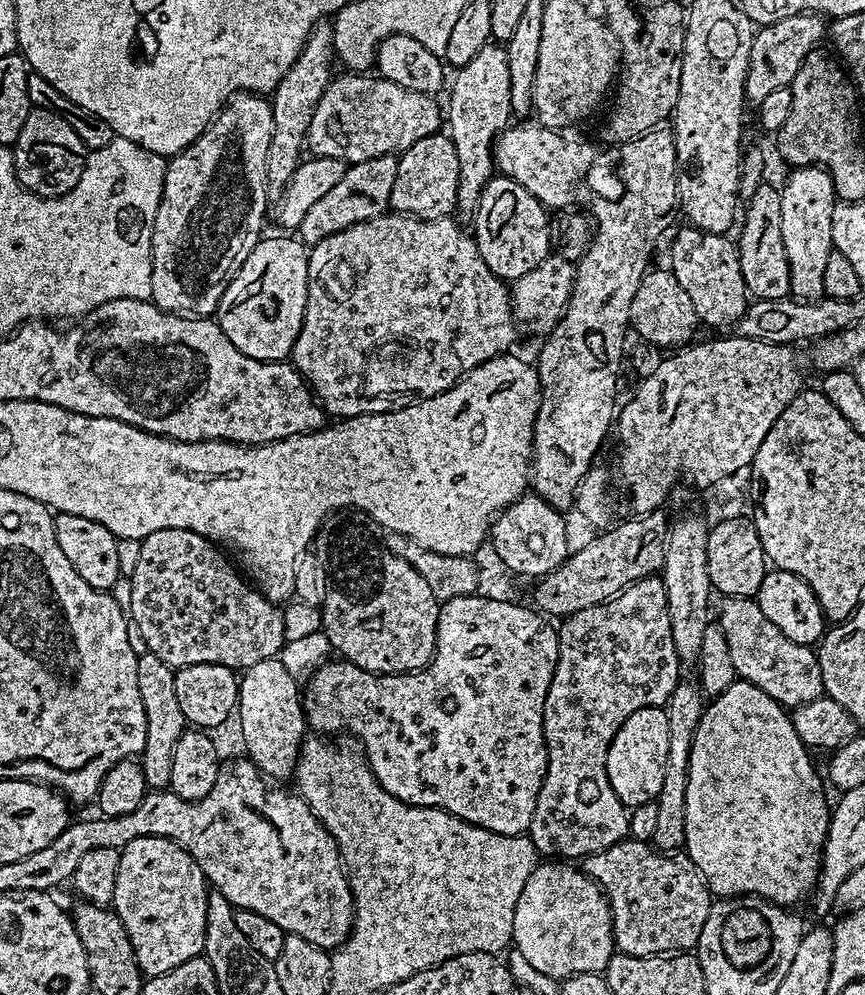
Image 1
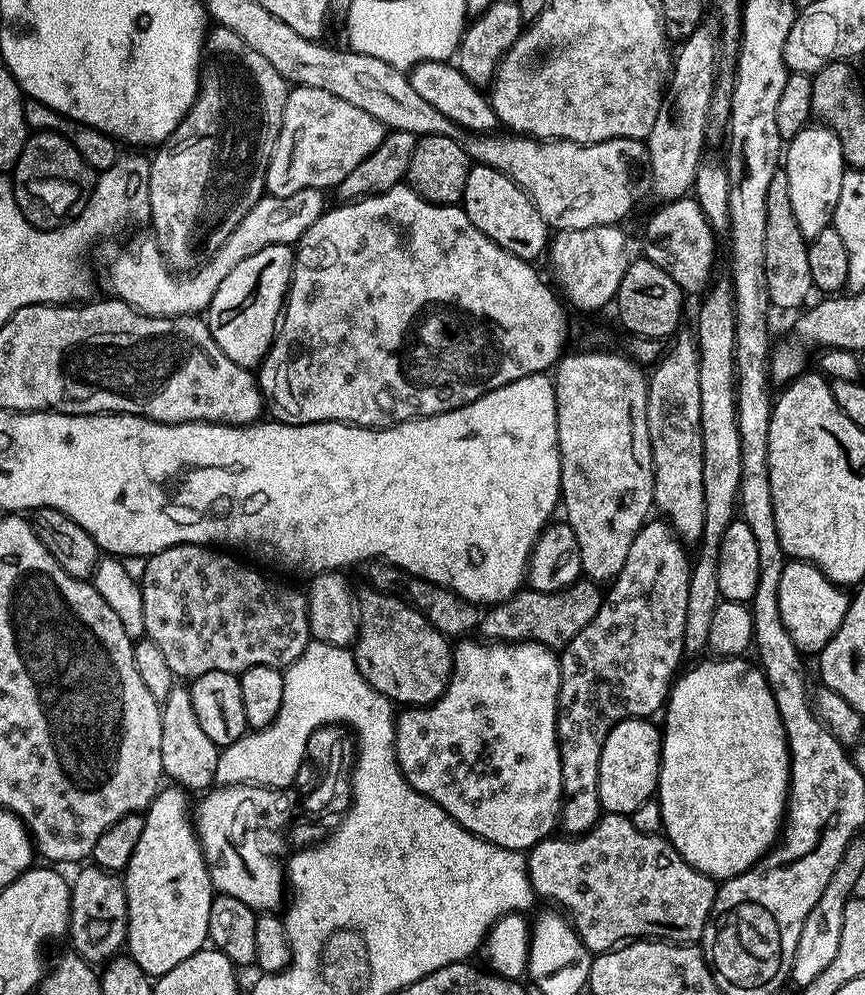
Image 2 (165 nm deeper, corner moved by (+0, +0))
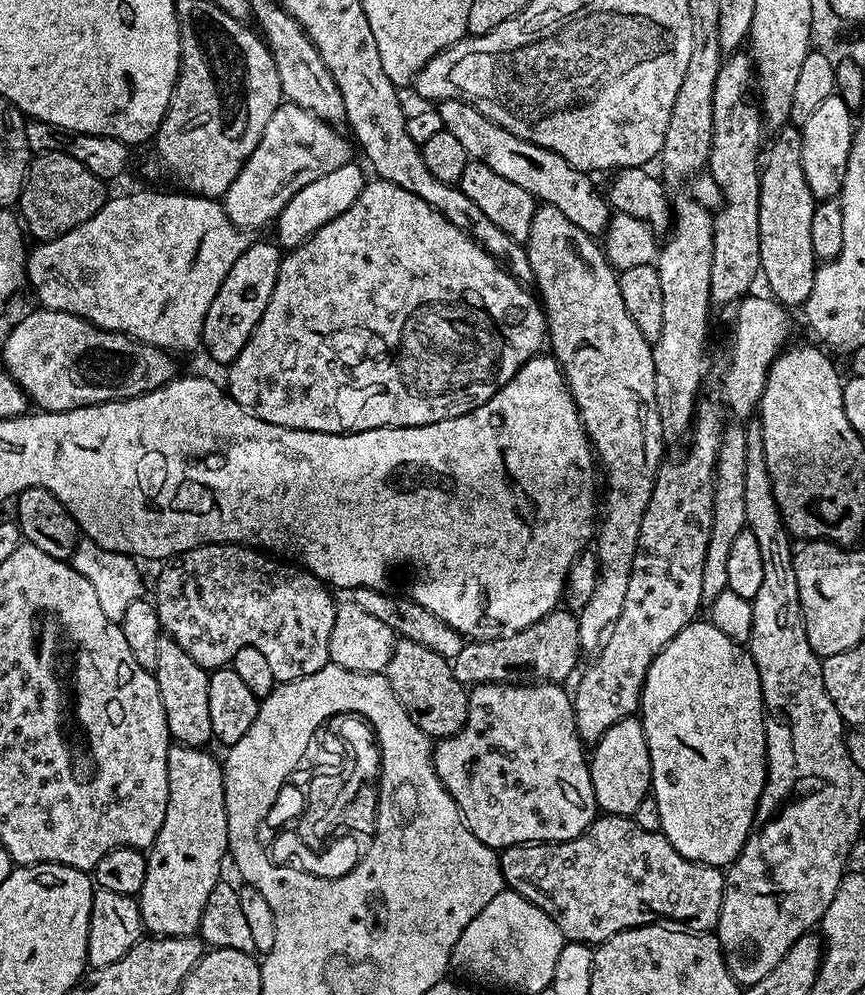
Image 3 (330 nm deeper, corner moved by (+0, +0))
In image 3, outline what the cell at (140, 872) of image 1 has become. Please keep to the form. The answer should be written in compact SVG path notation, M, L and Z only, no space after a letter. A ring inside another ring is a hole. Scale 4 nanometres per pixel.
M173 743L168 750L168 801L166 802L166 818L162 818L162 830L158 830L158 838L147 849L147 866L145 881L142 882L138 893L140 905L140 922L145 929L149 928L152 936L191 936L199 929L202 922L202 910L206 910L206 898L210 898L210 890L214 890L216 884L221 883L220 867L226 864L228 850L228 823L226 822L226 806L224 805L224 769L219 759L208 753L204 748L191 748L185 744Z

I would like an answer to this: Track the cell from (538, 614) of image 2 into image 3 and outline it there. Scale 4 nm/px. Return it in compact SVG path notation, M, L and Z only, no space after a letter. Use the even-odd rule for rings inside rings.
M557 610L534 622L534 626L518 630L518 634L510 634L497 640L468 640L462 646L458 658L450 663L454 678L458 678L458 682L465 686L513 682L560 684L572 671L577 671L581 663L580 656L582 657L582 649L578 642L576 616L568 610Z

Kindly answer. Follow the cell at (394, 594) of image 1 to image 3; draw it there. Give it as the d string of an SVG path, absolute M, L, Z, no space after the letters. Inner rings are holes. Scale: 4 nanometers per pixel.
M397 639L386 675L398 702L402 702L410 718L414 718L414 722L429 738L455 736L458 730L462 730L468 713L469 689L460 684L458 678L454 678L452 665L446 658L442 658L442 654L434 654L434 650L426 650L426 646L418 646L418 642Z

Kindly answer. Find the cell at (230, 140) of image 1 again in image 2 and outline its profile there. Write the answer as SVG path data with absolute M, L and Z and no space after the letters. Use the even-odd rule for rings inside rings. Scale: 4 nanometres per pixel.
M216 26L205 35L200 91L196 94L196 101L192 103L192 108L182 118L180 125L168 135L163 144L155 149L156 157L153 155L150 160L148 201L150 202L150 225L152 224L153 228L151 231L156 237L156 245L160 248L161 254L173 269L195 270L199 268L222 246L222 242L226 242L226 238L230 238L234 226L238 226L242 222L242 218L246 218L246 214L250 214L253 206L260 201L260 197L265 195L266 170L270 162L270 154L274 154L274 142L278 142L282 114L289 91L290 85L287 80L282 78L282 74L278 74L278 70L274 70L274 66L270 66L270 62L266 62L266 58L262 58L262 54L258 54L258 50L246 46L246 42L242 42L242 38L238 38L238 34L234 34L234 30Z

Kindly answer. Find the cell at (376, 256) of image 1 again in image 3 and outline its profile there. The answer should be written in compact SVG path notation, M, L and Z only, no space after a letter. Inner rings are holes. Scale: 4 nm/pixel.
M369 179L350 210L326 222L326 226L319 228L309 240L302 241L281 259L278 278L274 282L274 294L270 294L270 302L266 302L266 310L258 326L246 346L242 346L238 358L227 365L226 391L234 398L234 402L238 402L238 406L268 424L307 432L346 433L375 428L421 428L434 422L458 418L494 398L498 389L506 386L506 382L518 374L520 367L543 349L540 347L545 347L546 317L543 307L539 299L524 288L527 287L505 265L493 258L467 232L458 230L454 222L446 222L446 218L442 218L434 206L422 202L418 194L410 194L410 190L394 186L394 182Z

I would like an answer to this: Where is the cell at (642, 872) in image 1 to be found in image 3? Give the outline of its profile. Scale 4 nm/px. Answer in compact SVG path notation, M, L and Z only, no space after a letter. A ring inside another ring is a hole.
M607 814L597 815L592 821L592 825L584 831L578 838L573 840L561 840L559 842L537 842L534 844L515 844L503 849L499 853L500 869L505 885L511 891L517 892L522 898L526 898L534 906L543 910L551 920L556 923L558 930L564 936L565 941L586 944L589 946L599 946L605 940L610 939L614 934L624 932L628 928L641 928L643 924L660 924L664 928L673 928L675 932L698 932L708 934L713 931L720 917L722 910L722 898L724 897L725 873L718 868L712 868L708 864L699 864L693 860L688 860L665 838L663 832L647 832L642 830L642 826L636 824L635 819L627 816L610 816Z

